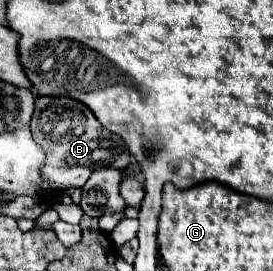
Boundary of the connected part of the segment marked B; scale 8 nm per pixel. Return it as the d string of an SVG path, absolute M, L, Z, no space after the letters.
M37 96L31 118L31 136L45 150L45 162L41 166L43 190L81 188L93 170L105 166L125 170L131 162L131 154L123 138L105 130L95 114L83 102L73 98Z

